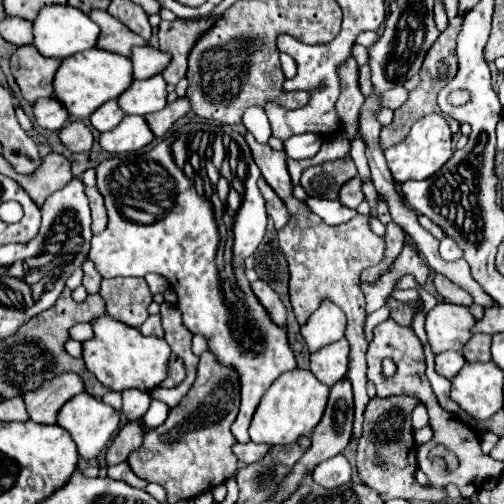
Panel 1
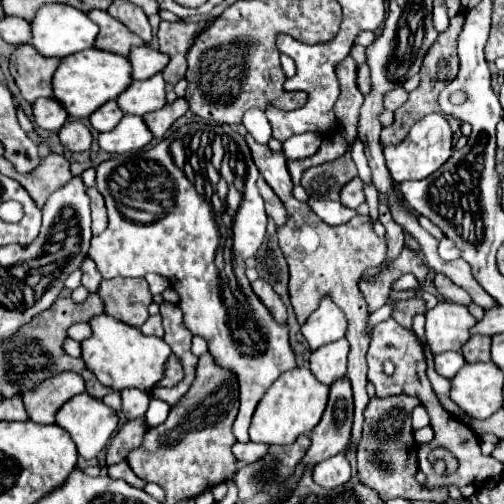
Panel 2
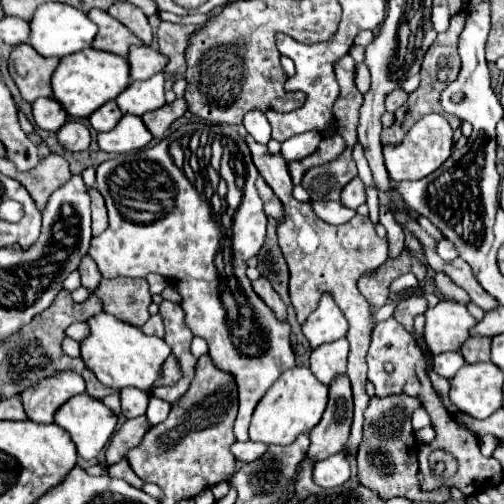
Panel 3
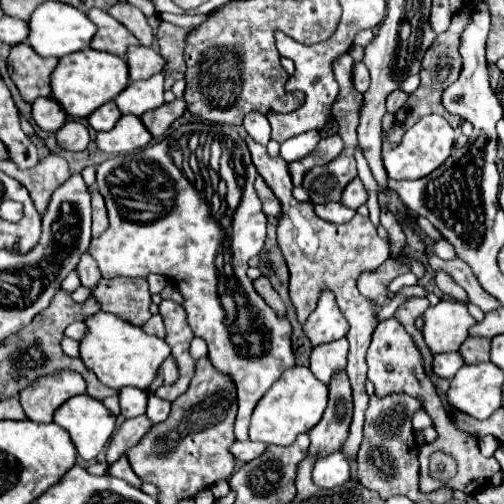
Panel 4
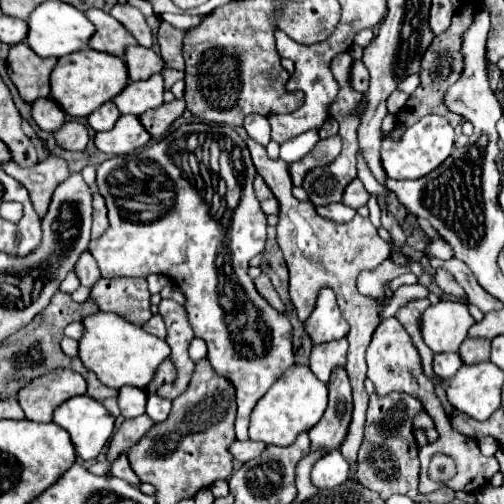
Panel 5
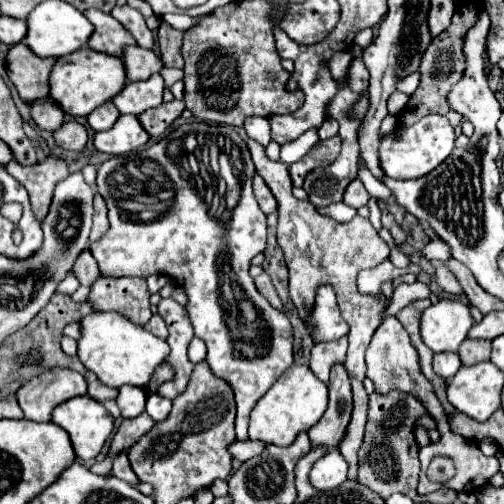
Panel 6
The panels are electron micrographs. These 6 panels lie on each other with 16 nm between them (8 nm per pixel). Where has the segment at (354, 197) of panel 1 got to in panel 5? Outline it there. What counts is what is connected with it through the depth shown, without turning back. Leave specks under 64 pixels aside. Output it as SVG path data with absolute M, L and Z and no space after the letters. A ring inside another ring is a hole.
M354 178L354 180L348 184L348 188L344 190L342 202L348 204L348 206L352 206L352 208L360 208L360 206L366 206L368 198L370 198L370 194L366 192L364 184L362 184L358 178Z

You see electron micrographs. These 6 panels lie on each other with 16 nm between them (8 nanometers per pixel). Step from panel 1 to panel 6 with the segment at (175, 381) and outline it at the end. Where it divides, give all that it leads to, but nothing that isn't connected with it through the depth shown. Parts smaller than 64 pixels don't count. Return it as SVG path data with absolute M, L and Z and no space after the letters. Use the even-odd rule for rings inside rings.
M164 362L160 364L154 371L152 378L147 385L147 391L149 394L155 394L160 387L160 384L172 380L174 377L174 371L172 370L171 366Z

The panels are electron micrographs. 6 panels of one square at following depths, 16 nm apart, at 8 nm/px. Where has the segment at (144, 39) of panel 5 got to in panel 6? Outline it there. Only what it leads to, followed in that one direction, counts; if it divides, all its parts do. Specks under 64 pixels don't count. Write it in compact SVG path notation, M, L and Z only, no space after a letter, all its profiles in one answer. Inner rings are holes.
M116 6L110 14L134 36L138 46L142 46L142 48L154 46L154 34L148 30L148 26L138 10L134 10L130 6Z

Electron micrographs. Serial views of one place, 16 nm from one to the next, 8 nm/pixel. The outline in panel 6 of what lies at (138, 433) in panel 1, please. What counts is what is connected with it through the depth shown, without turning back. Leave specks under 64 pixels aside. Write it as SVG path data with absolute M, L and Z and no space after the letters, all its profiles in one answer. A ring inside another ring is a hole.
M142 412L142 414L136 416L136 418L126 418L126 420L122 420L122 424L120 424L120 428L118 428L118 432L116 432L114 440L112 440L110 456L116 456L118 452L128 450L128 448L130 448L132 444L136 444L152 426L154 426L154 420L152 420L146 412Z

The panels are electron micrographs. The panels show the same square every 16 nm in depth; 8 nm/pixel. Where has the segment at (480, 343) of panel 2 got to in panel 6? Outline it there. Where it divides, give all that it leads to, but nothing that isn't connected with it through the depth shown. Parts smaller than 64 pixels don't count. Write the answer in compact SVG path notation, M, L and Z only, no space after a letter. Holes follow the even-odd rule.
M464 340L460 344L458 356L464 366L474 366L478 362L490 360L490 342L488 340Z

